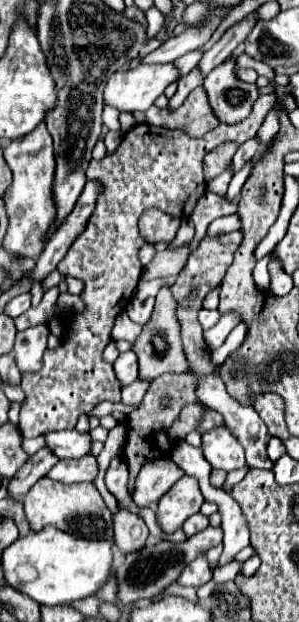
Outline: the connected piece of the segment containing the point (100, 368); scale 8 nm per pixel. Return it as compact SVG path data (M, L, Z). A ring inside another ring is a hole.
M259 95L253 105L253 113L249 113L245 121L239 121L237 125L219 123L219 127L199 139L189 137L183 129L161 127L157 133L151 125L135 125L123 135L123 141L113 153L101 161L91 159L87 177L99 179L103 183L103 191L83 233L71 243L65 259L57 265L61 275L83 281L85 287L79 297L85 303L85 309L61 317L61 345L45 353L43 369L39 373L25 373L21 379L25 401L19 413L19 427L23 437L39 437L49 431L73 429L77 417L91 411L97 403L121 401L121 385L113 373L113 365L107 365L101 353L109 341L115 317L131 301L141 277L143 267L137 259L137 245L141 245L137 241L139 215L149 207L159 207L173 217L187 219L199 197L207 191L203 179L203 157L225 141L245 143L251 139L275 101L275 95Z

